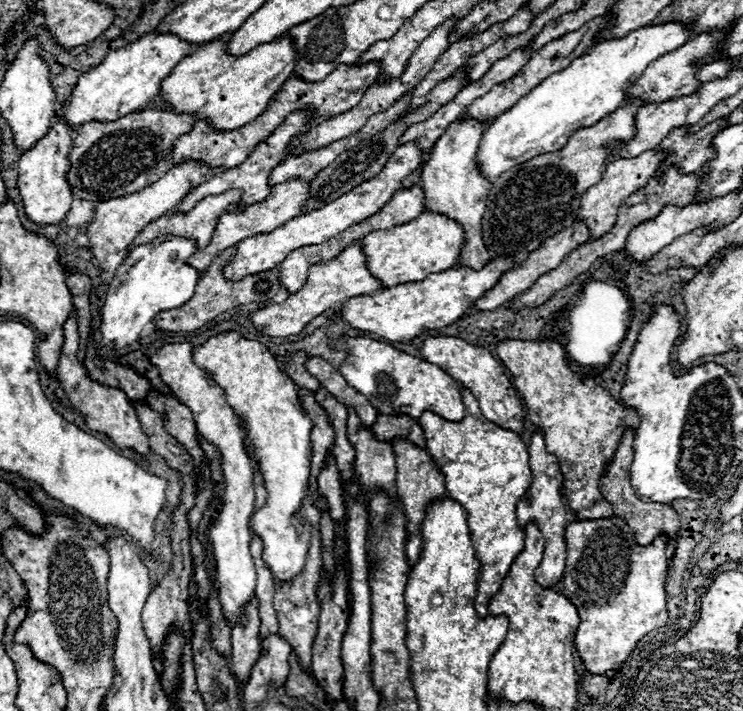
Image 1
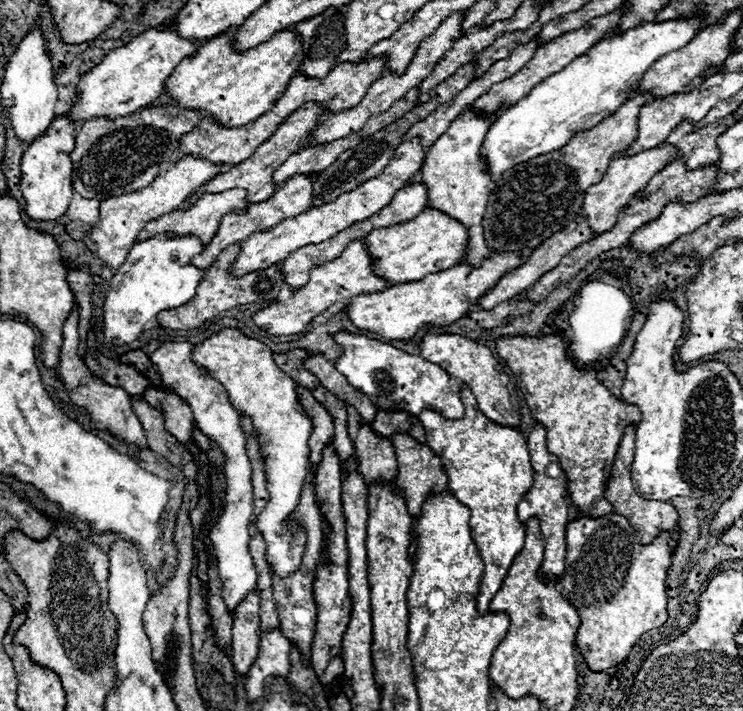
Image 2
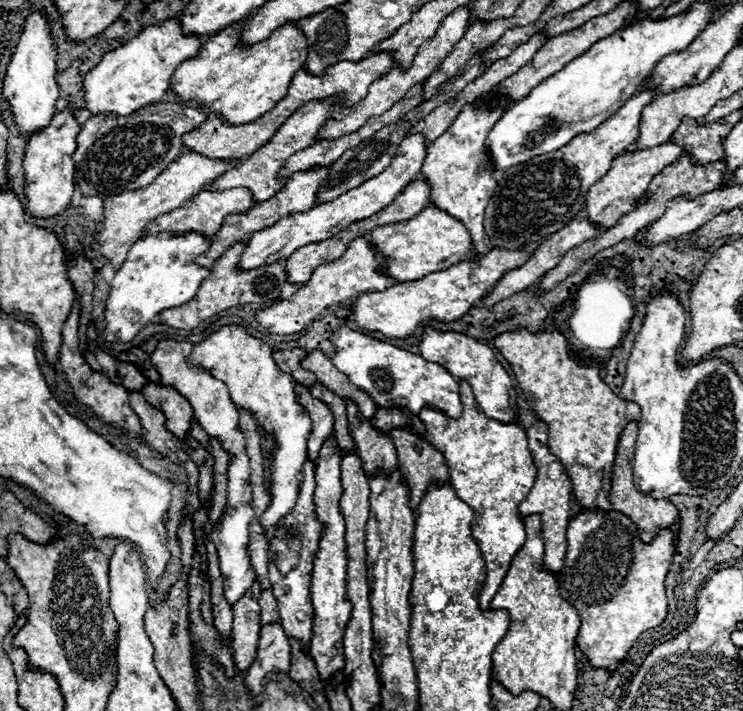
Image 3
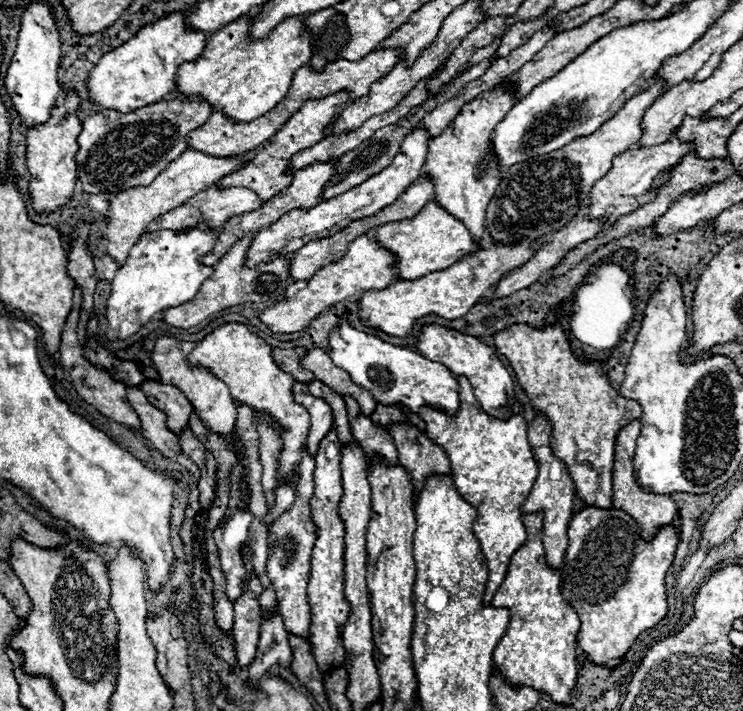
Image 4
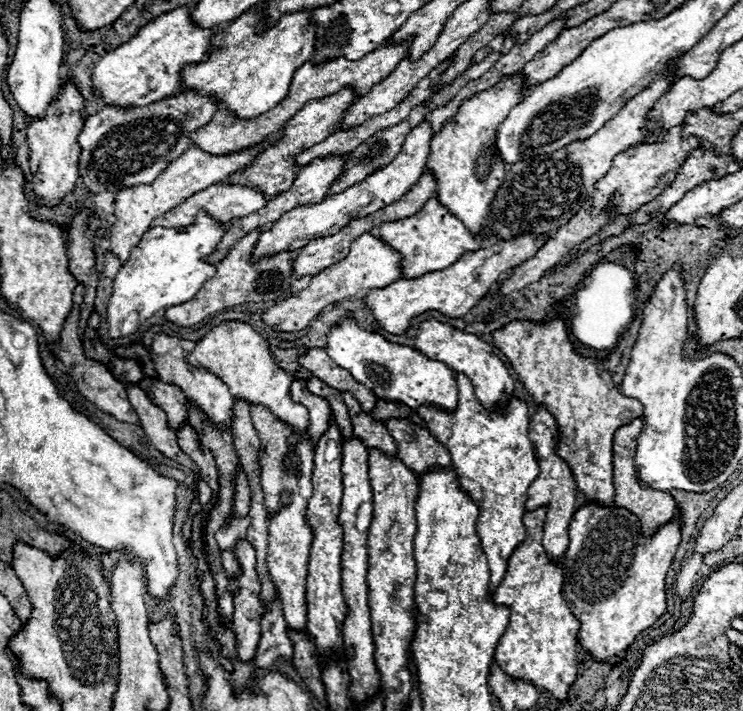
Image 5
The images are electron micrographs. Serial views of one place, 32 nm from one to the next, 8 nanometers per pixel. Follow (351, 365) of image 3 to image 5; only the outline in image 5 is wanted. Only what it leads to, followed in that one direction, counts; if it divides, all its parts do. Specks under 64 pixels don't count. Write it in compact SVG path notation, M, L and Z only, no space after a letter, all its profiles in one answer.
M350 316L342 318L342 322L330 328L326 350L334 364L346 368L360 384L366 384L376 394L376 398L400 400L412 410L416 410L422 404L432 404L452 412L458 404L456 378L446 364L430 360L410 346L388 342L382 334L360 328Z

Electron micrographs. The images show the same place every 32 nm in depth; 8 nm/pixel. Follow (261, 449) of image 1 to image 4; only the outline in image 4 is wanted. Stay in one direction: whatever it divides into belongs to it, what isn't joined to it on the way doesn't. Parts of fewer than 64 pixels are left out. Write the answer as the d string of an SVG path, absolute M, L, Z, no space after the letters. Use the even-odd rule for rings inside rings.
M228 322L224 326L218 326L216 330L212 330L204 340L200 340L196 344L196 348L188 354L188 362L198 368L200 366L206 368L216 378L226 382L226 386L230 388L230 394L236 402L248 404L250 408L264 410L264 412L272 414L272 418L278 424L284 426L284 430L286 430L284 454L280 454L278 474L282 478L292 476L294 468L298 466L298 462L302 458L300 448L306 442L306 436L310 430L310 416L302 404L294 402L294 398L292 398L294 378L276 366L276 362L272 358L272 348L260 336L256 336L246 324ZM280 486L276 492L276 506L266 514L266 524L270 524L274 518L278 518L278 514L288 510L292 504L294 504L294 488Z

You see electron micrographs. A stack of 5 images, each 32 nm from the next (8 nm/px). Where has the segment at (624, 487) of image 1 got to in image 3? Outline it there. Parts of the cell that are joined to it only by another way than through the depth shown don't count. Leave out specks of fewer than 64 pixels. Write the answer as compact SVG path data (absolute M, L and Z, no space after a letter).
M630 422L620 438L618 438L618 446L616 446L616 460L614 460L614 468L612 468L612 492L610 492L610 502L612 502L612 508L614 510L620 510L624 514L628 514L634 524L640 528L640 538L644 542L650 542L660 528L670 528L674 526L676 518L678 518L678 510L676 506L668 500L668 498L652 498L652 496L646 496L644 492L640 492L636 486L634 486L634 480L632 480L632 458L634 458L634 446L636 446L636 436L638 436L638 422Z

